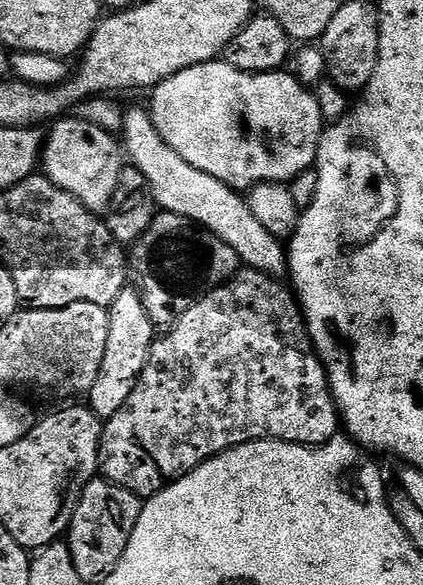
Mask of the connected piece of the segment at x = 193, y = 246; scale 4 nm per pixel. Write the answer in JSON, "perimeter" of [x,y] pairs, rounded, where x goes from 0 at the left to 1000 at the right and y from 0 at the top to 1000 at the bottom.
{"perimeter":[[[402,361],[364,366],[338,405],[329,405],[329,412],[312,417],[300,450],[310,458],[312,489],[338,515],[338,528],[348,528],[348,542],[357,542],[362,557],[371,562],[411,559],[428,547],[428,538],[452,528],[452,521],[461,521],[513,491],[525,491],[572,455],[567,439],[556,426],[546,426],[546,419],[537,419],[537,412],[518,412],[518,405],[508,405],[508,398],[499,398],[487,388],[473,388],[461,378]]]}

